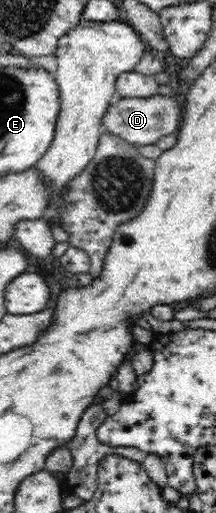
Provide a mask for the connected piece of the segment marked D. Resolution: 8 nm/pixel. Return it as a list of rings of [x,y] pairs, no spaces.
[[[156,94],[147,98],[122,98],[117,104],[107,108],[103,121],[108,132],[125,139],[134,146],[157,144],[161,137],[177,134],[181,126],[182,107],[176,95]]]

